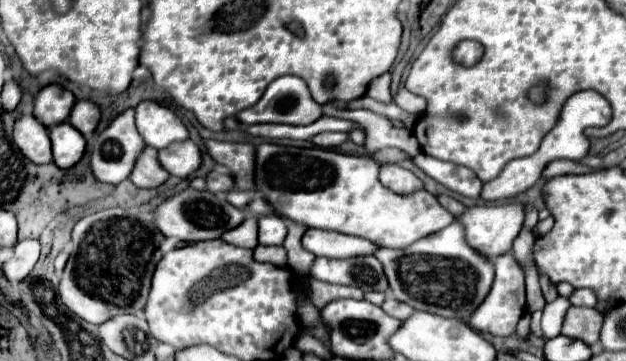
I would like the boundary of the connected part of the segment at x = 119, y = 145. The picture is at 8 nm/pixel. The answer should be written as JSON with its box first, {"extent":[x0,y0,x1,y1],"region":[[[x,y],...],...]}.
{"extent":[89,109,145,185],"region":[[[125,109],[121,111],[101,133],[99,137],[95,139],[93,143],[93,149],[91,149],[91,159],[89,159],[89,167],[95,175],[97,181],[101,183],[111,183],[111,185],[117,185],[121,183],[123,179],[127,179],[133,171],[133,165],[135,165],[135,159],[137,159],[137,153],[145,147],[145,141],[141,141],[141,135],[137,133],[137,127],[135,127],[135,109]]]}

